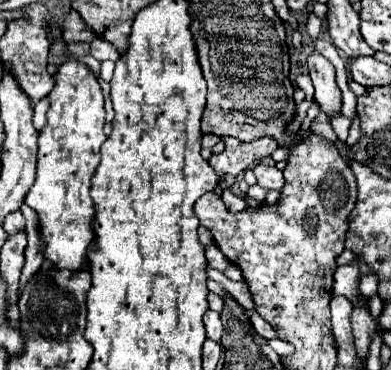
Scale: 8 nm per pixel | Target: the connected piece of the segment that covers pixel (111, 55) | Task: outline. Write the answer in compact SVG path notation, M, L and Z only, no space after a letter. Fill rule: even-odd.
M95 37L90 43L90 55L99 61L105 61L105 59L117 61L119 59L119 51L111 43L107 43L105 39L100 37Z

